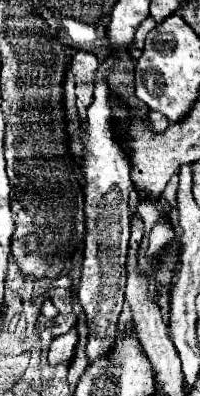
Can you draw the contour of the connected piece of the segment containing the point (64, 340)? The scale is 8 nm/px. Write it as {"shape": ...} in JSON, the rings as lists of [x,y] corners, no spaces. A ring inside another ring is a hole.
{"shape":[[[71,329],[65,335],[57,335],[53,337],[51,345],[49,345],[49,355],[47,361],[49,365],[59,365],[59,363],[69,363],[73,359],[73,351],[77,345],[77,331]]]}

